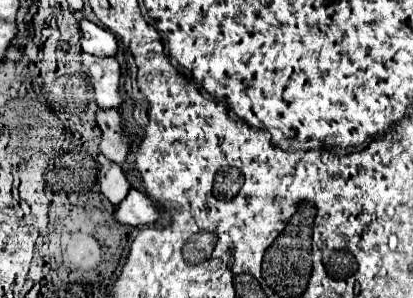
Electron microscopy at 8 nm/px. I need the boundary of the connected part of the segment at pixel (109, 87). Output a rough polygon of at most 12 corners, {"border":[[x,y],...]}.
{"border":[[82,53],[100,109],[122,109],[120,65]]}

